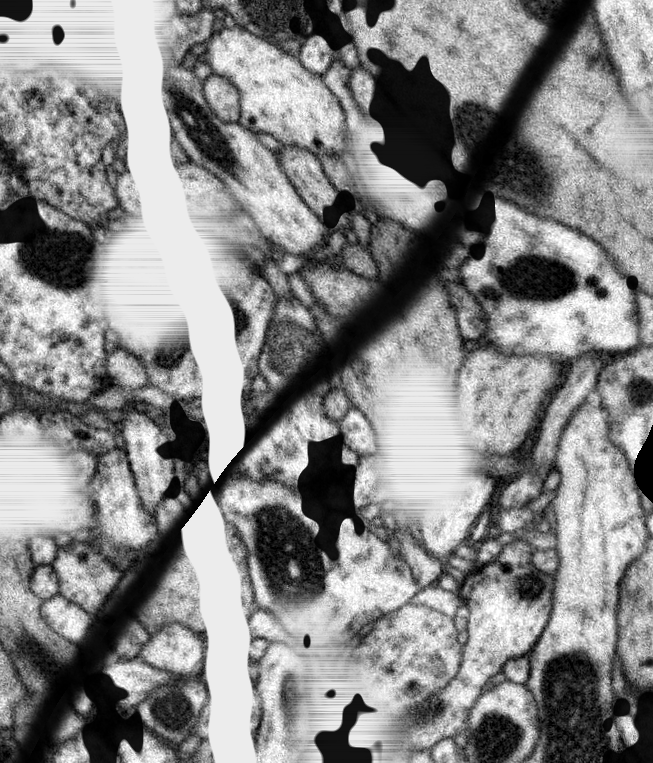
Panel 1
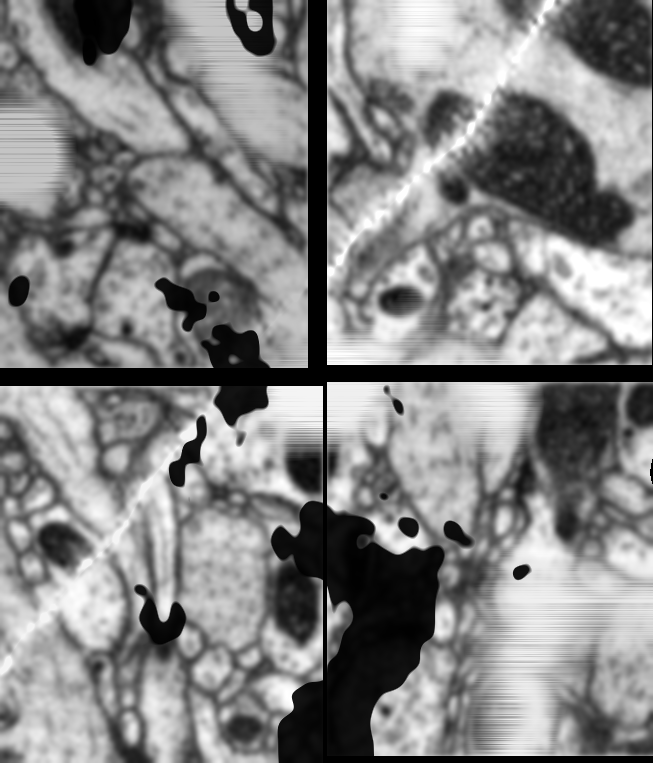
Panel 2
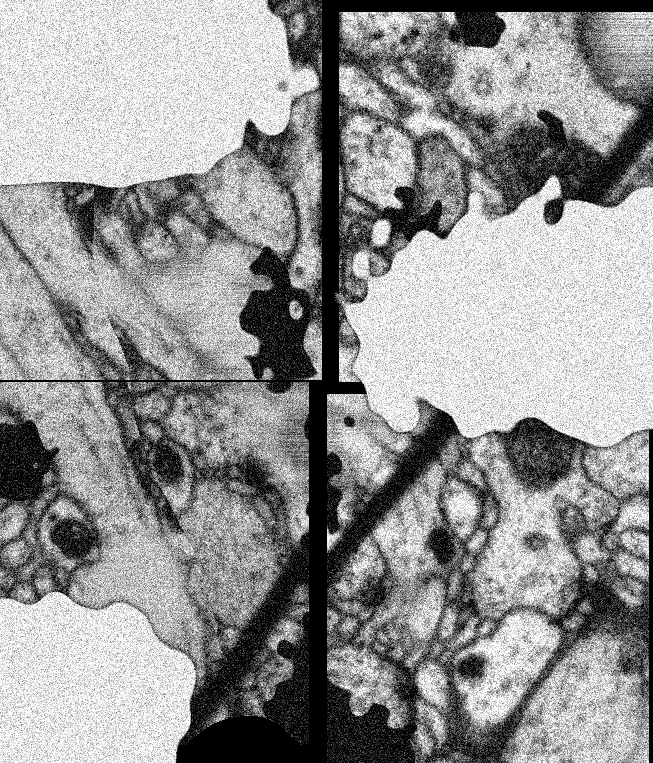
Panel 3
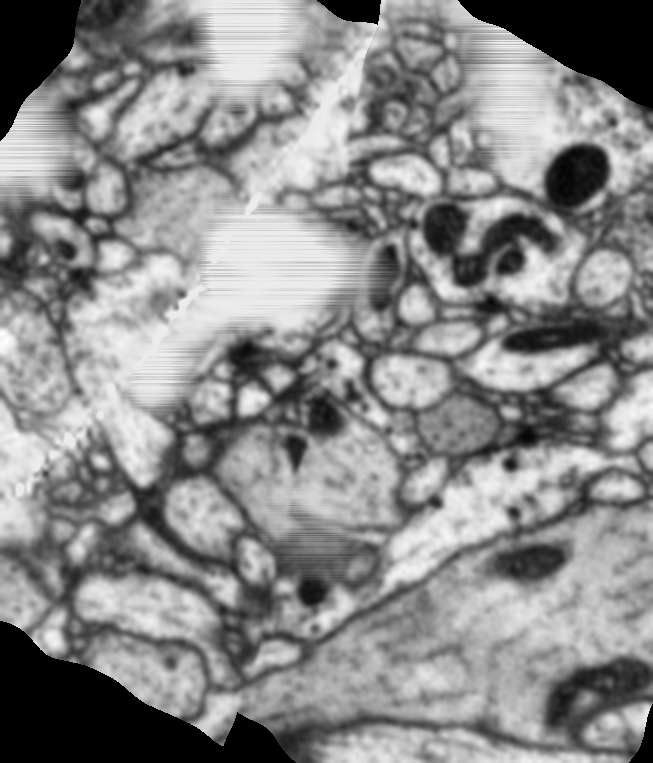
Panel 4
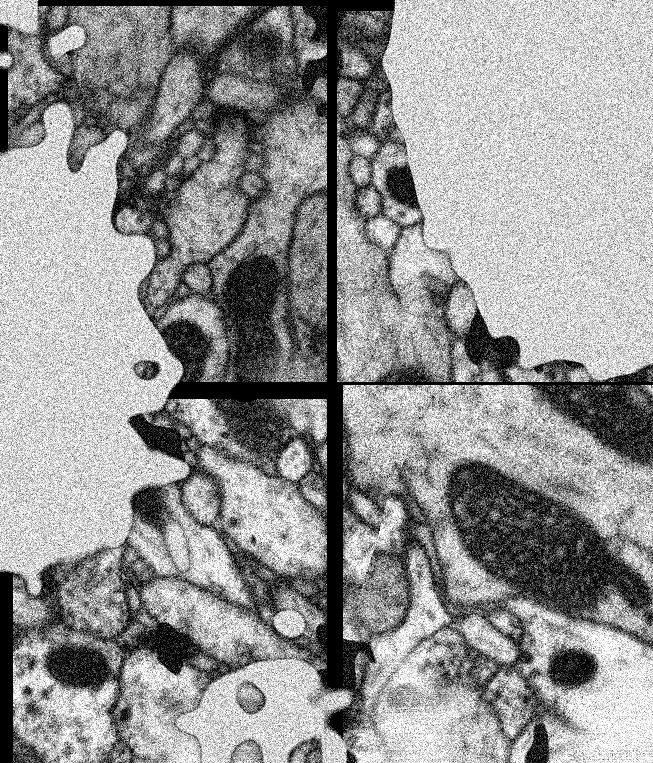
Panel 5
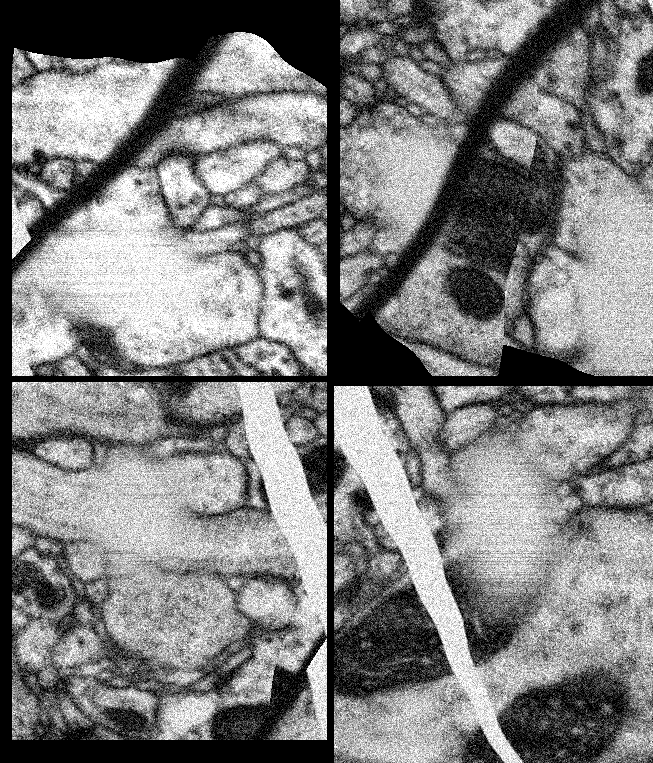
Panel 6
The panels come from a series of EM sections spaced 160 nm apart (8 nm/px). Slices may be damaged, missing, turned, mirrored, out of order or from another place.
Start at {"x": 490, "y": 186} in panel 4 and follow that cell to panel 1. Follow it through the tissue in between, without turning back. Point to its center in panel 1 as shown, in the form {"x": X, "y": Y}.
{"x": 126, "y": 371}

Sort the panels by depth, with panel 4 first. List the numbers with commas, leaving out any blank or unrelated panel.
4, 1, 5, 2, 6, 3

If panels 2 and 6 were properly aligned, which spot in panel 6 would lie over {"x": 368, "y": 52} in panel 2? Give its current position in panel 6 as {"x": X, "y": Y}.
{"x": 633, "y": 508}

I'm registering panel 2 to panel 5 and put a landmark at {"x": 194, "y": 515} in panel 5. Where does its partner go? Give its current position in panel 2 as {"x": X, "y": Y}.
{"x": 165, "y": 93}

